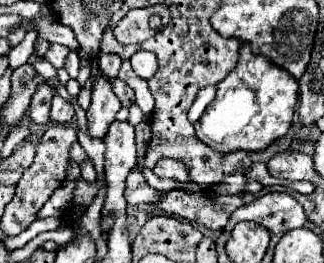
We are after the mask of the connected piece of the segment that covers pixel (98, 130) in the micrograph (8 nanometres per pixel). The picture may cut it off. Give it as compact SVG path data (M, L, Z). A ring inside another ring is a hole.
M99 75L93 87L91 105L87 109L87 135L105 139L105 133L109 125L115 121L115 115L119 109L121 109L121 103L113 93L111 83Z

